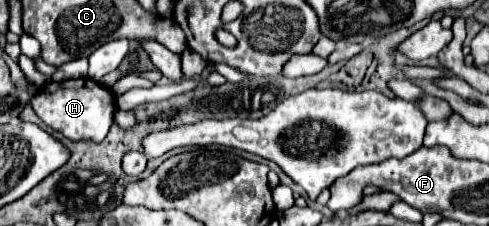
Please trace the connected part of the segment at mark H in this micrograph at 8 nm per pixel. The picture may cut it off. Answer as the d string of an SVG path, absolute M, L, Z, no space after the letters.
M77 78L77 80L61 80L61 82L49 82L43 86L31 100L31 106L35 114L53 130L61 132L65 138L71 140L95 140L101 142L111 124L113 124L113 114L117 110L115 106L115 96L109 88L101 86L99 82L91 78Z

